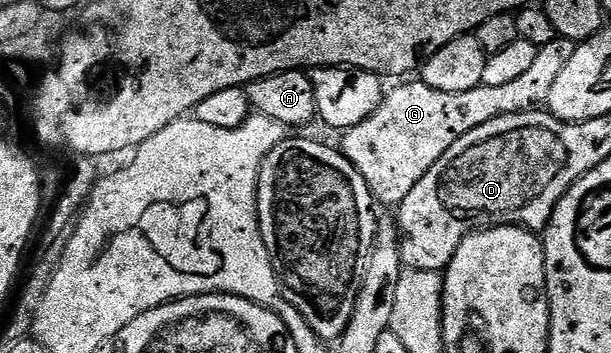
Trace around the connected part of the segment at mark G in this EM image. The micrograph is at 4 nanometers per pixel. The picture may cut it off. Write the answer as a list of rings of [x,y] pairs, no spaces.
[[[558,36],[537,50],[535,66],[531,66],[519,82],[502,88],[482,86],[463,94],[447,94],[423,82],[398,83],[401,85],[386,95],[378,112],[342,135],[345,137],[339,143],[340,151],[368,182],[378,205],[400,206],[403,198],[415,190],[415,182],[419,182],[419,178],[423,178],[423,174],[431,170],[431,166],[435,166],[463,134],[467,134],[467,130],[475,130],[475,126],[483,126],[483,122],[491,122],[496,116],[527,112],[544,105],[551,86],[555,86],[555,78],[563,74],[563,66],[571,62],[576,49],[574,41]]]

